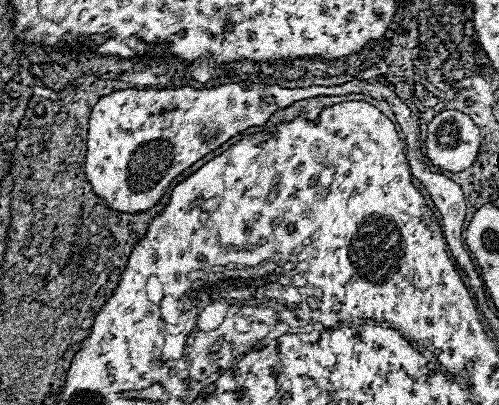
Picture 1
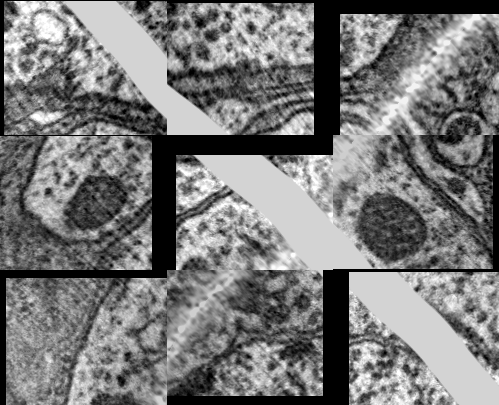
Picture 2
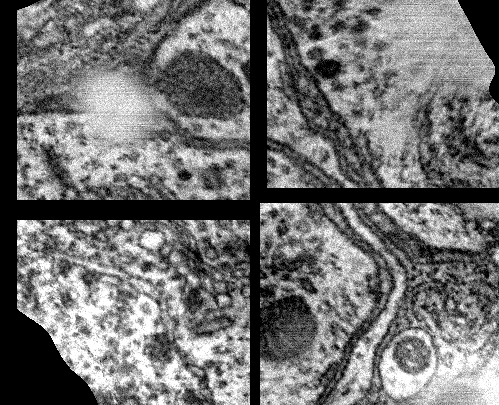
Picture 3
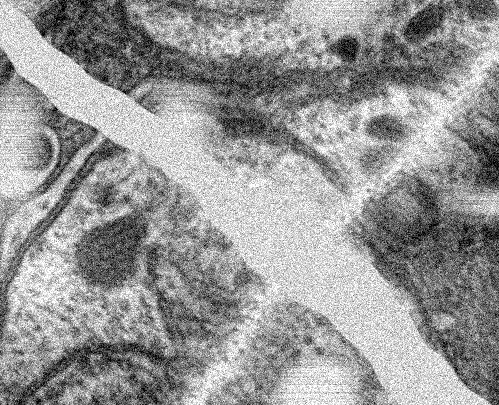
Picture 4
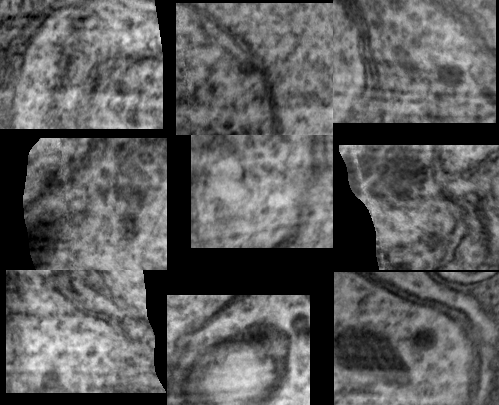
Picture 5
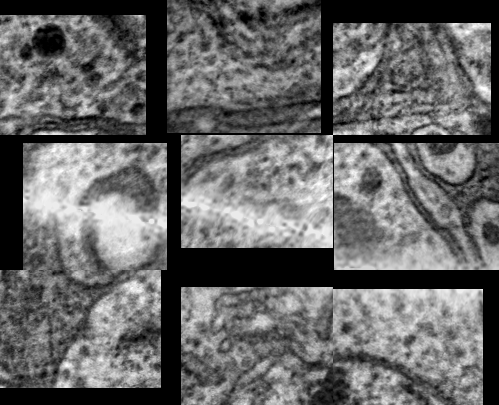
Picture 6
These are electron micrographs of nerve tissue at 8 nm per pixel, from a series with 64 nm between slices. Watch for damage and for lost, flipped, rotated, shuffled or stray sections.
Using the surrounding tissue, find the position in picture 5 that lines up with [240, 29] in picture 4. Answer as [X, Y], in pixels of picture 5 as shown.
[51, 274]

